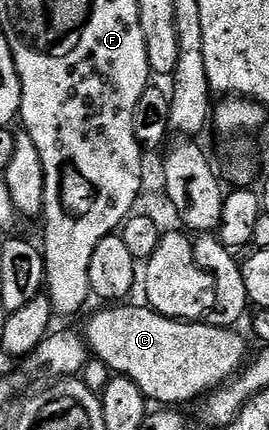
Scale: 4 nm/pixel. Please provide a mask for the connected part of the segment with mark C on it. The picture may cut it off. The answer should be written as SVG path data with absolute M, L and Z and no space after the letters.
M105 306L102 312L95 313L89 320L87 343L90 353L104 362L110 373L136 382L139 390L143 390L146 401L158 400L161 406L185 406L181 404L196 396L204 397L213 389L229 383L247 363L245 340L232 327L220 328L206 322L172 320L148 306L125 307L129 306Z

